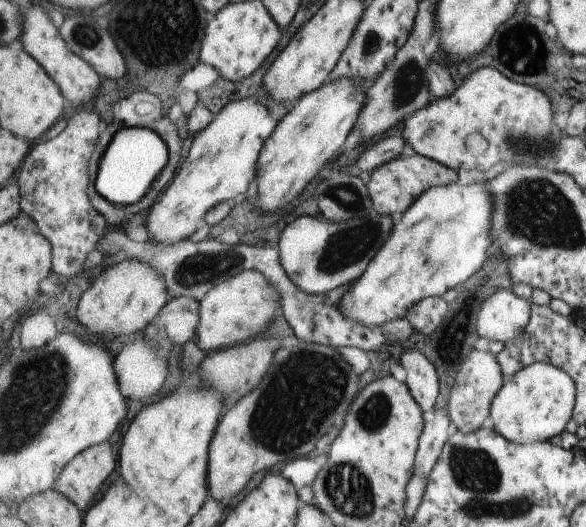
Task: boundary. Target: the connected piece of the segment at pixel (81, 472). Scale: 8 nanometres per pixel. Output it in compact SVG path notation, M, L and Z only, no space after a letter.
M109 442L96 444L80 452L57 479L54 489L72 500L82 511L98 500L97 492L117 468L117 458Z

